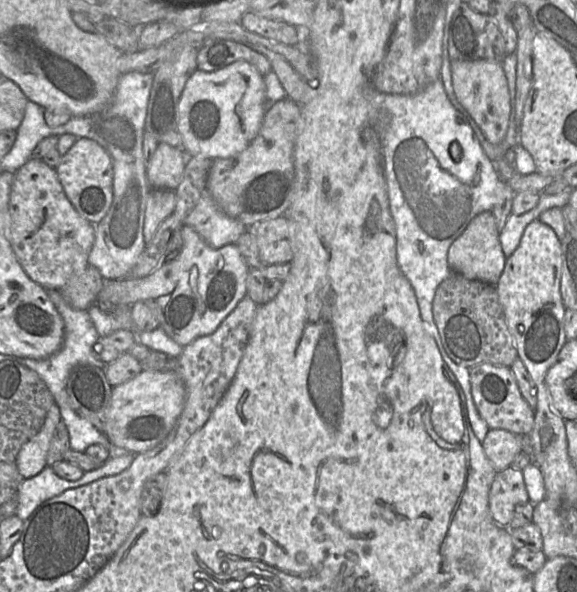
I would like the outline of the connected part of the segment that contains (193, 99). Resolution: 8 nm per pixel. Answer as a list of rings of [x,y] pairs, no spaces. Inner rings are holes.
[[[238,60],[217,71],[196,70],[178,104],[177,128],[188,156],[226,159],[245,150],[260,131],[265,116],[265,82],[257,68]]]

